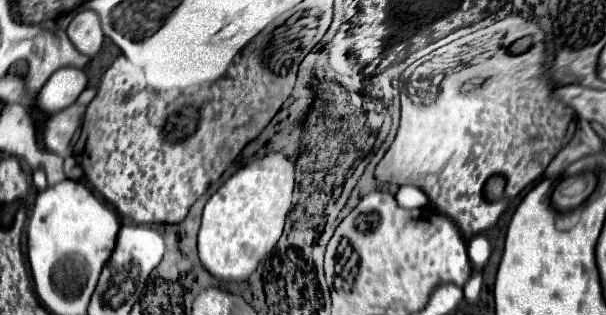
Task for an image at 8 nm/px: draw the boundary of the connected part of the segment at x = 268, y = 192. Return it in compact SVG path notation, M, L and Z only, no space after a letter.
M269 153L241 167L217 189L203 209L199 231L199 259L203 267L221 281L249 279L277 245L293 205L293 191L295 165L283 153Z

